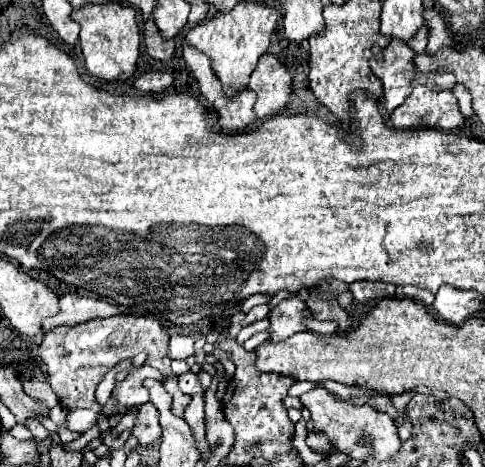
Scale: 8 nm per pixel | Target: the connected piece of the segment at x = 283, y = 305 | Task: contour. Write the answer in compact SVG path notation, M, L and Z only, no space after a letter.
M289 297L283 299L277 307L273 307L269 311L269 319L271 319L271 339L273 341L283 341L285 337L289 337L291 333L297 331L305 331L307 327L303 325L301 317L303 313L311 315L305 301L297 299L297 297Z

